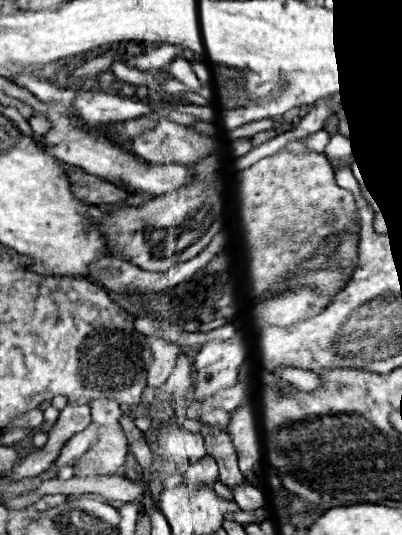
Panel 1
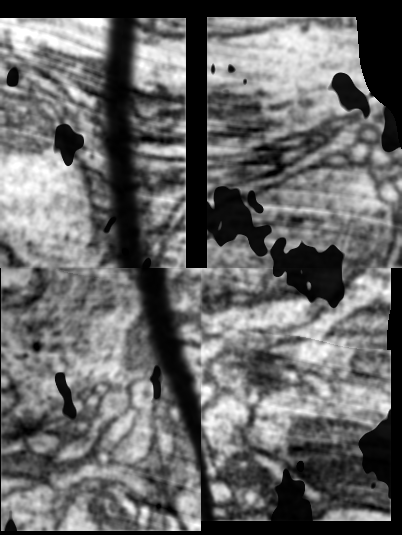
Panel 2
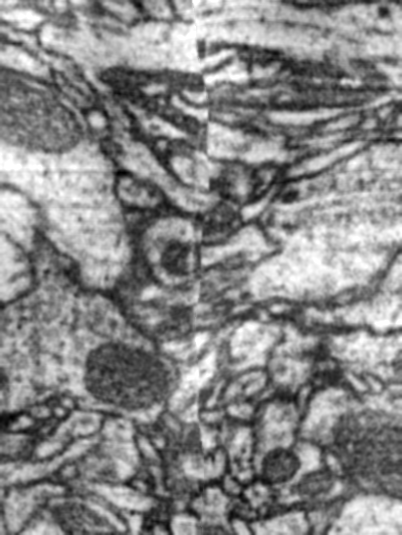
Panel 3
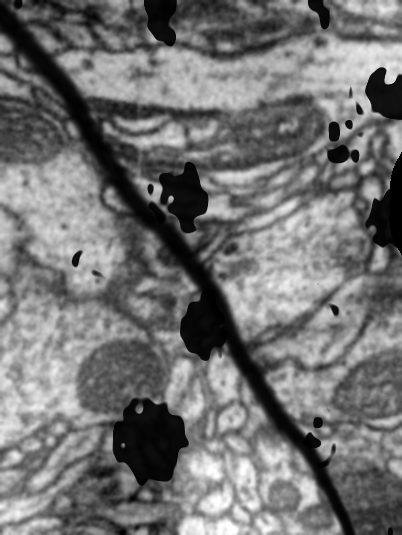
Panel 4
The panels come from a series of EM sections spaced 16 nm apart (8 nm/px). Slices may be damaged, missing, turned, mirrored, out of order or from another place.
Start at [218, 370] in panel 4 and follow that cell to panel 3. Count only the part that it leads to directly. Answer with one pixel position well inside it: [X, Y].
[253, 340]

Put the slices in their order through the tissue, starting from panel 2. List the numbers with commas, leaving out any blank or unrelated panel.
2, 1, 3, 4

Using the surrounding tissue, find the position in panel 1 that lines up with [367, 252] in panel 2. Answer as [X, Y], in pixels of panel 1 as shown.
[336, 228]

